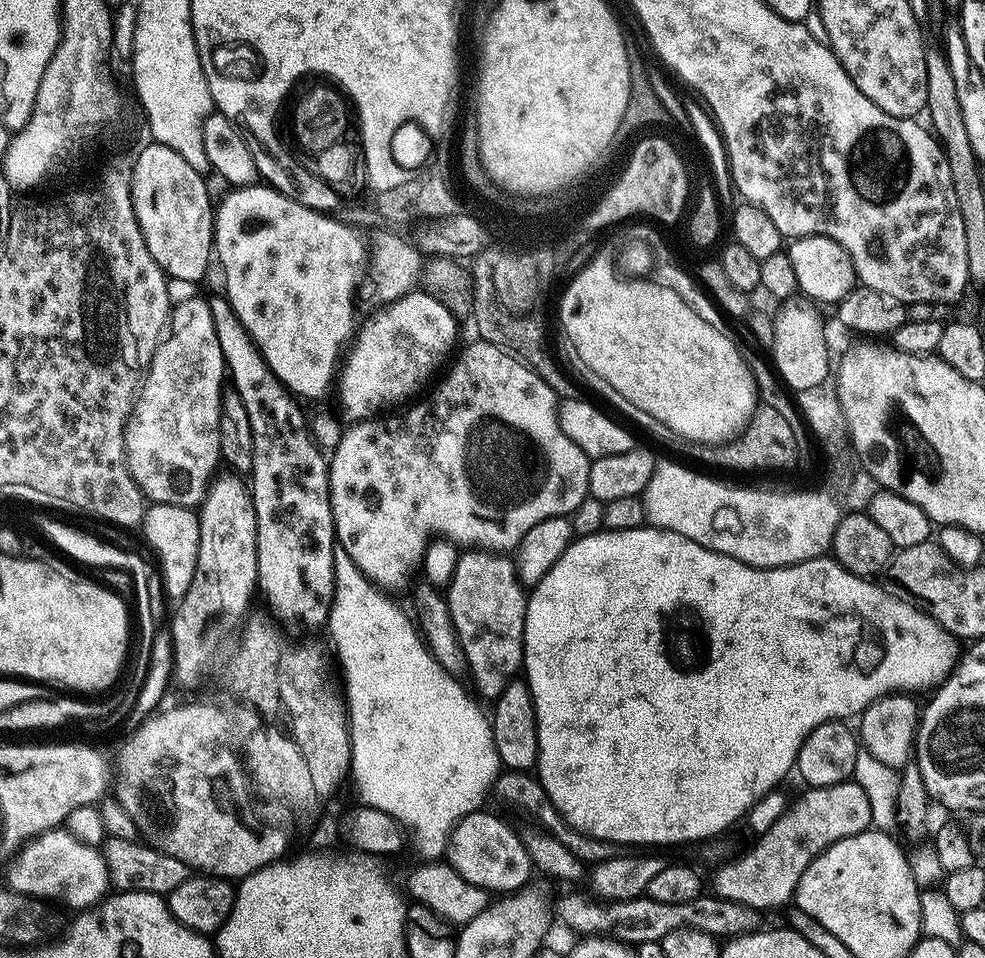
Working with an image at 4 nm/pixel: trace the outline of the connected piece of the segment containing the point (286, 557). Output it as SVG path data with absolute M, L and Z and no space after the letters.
M227 295L207 297L210 316L214 318L214 334L218 334L218 346L222 346L224 363L230 369L234 390L242 398L249 415L253 442L253 464L250 471L250 491L256 510L256 574L258 588L268 595L268 602L276 606L284 616L297 616L304 624L316 628L327 625L328 611L332 608L334 582L334 529L332 503L328 497L329 461L313 443L306 416L300 413L297 397L285 388L282 381L268 369L264 356L242 326L238 314L232 308Z

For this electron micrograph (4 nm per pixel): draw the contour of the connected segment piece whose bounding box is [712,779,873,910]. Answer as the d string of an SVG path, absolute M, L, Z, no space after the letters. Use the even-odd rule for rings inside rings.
M855 779L843 780L834 786L822 786L821 788L803 789L804 793L796 801L789 803L784 812L770 826L770 830L759 833L756 845L752 850L734 861L733 864L723 863L716 872L712 884L715 895L721 896L724 900L745 904L757 910L764 908L776 908L779 904L784 904L793 899L796 894L796 887L802 878L802 874L834 842L842 842L842 838L854 838L854 834L862 834L873 827L872 810L870 808L870 798L866 796L866 790L858 786Z

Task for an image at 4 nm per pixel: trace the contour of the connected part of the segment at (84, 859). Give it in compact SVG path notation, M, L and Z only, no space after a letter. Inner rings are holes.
M52 829L29 841L9 865L7 883L16 892L37 899L62 900L72 910L82 910L99 903L110 886L108 867L103 855L93 846L84 844L65 829Z

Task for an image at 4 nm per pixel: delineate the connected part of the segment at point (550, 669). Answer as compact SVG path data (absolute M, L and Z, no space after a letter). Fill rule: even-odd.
M651 526L635 528L634 530L622 530L621 532L601 530L595 532L593 536L581 536L573 539L572 543L569 544L566 551L562 554L562 558L558 558L558 562L554 562L551 570L537 582L528 596L526 626L524 627L524 663L522 672L526 677L528 688L532 692L538 736L548 736L548 732L552 732L552 740L556 740L556 736L560 736L560 740L564 740L564 732L568 732L568 740L580 740L580 732L584 732L584 740L592 740L592 736L596 736L596 732L600 732L600 740L604 740L604 732L620 732L620 744L538 744L540 756L536 760L535 771L538 773L540 785L546 790L550 802L560 811L561 818L572 828L575 828L576 831L584 832L588 836L598 839L609 839L613 842L632 843L639 846L645 846L645 844L684 844L687 840L711 841L711 836L716 836L719 832L726 831L735 820L743 821L754 805L766 793L773 791L779 785L776 783L788 771L791 773L795 769L798 750L802 746L802 742L806 742L806 738L815 728L831 720L844 722L849 719L847 716L852 716L852 718L859 717L860 713L867 710L875 700L883 700L884 697L893 695L893 693L912 694L915 688L935 689L937 686L944 684L953 675L954 669L961 659L962 648L960 650L961 641L949 629L935 620L933 616L929 616L923 607L917 606L911 599L905 598L903 595L900 595L901 597L895 596L894 593L887 592L884 588L875 588L872 585L875 583L871 579L856 576L852 572L845 572L841 564L835 562L824 563L792 564L787 570L780 568L752 568L750 565L743 564L740 560L730 558L726 554L715 552L706 546L698 546L698 542L694 542L682 534L674 534L673 532L667 532L661 528ZM628 744L636 744L636 760L640 760L640 756L644 756L644 764L632 764L632 748L628 748Z

